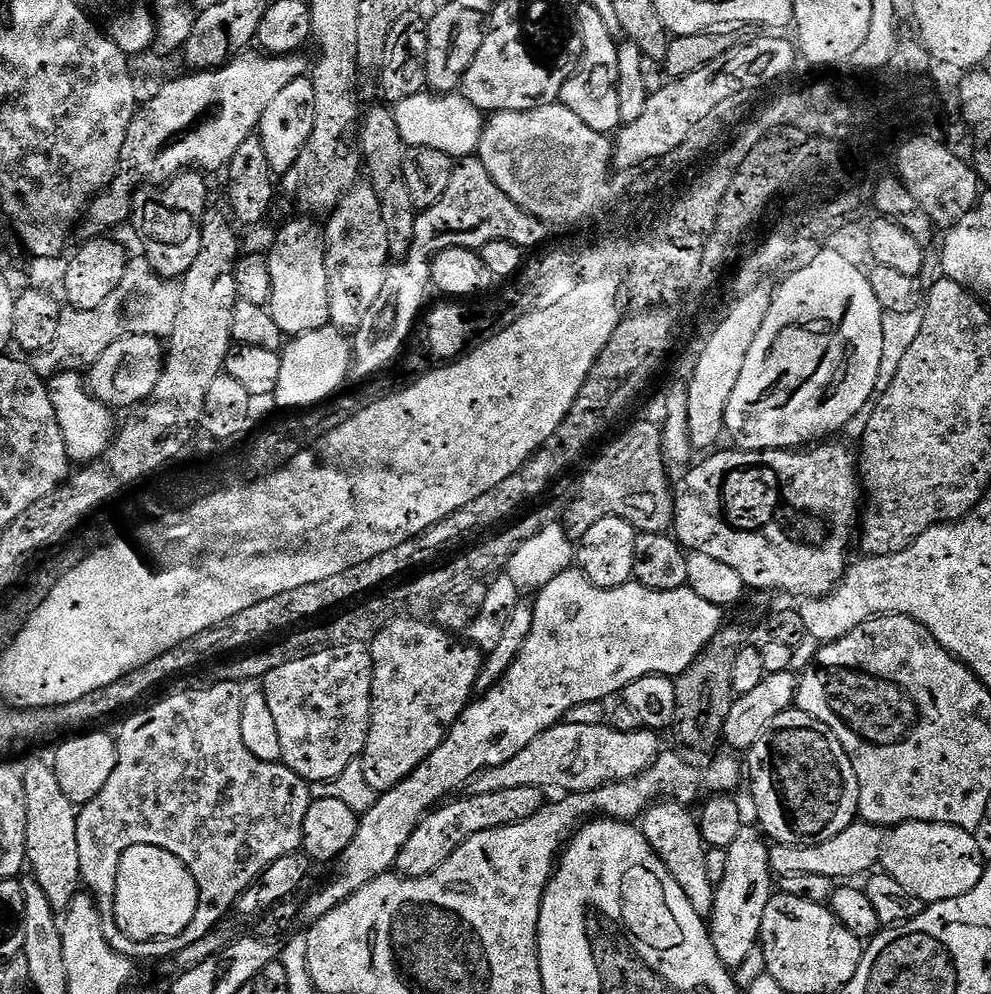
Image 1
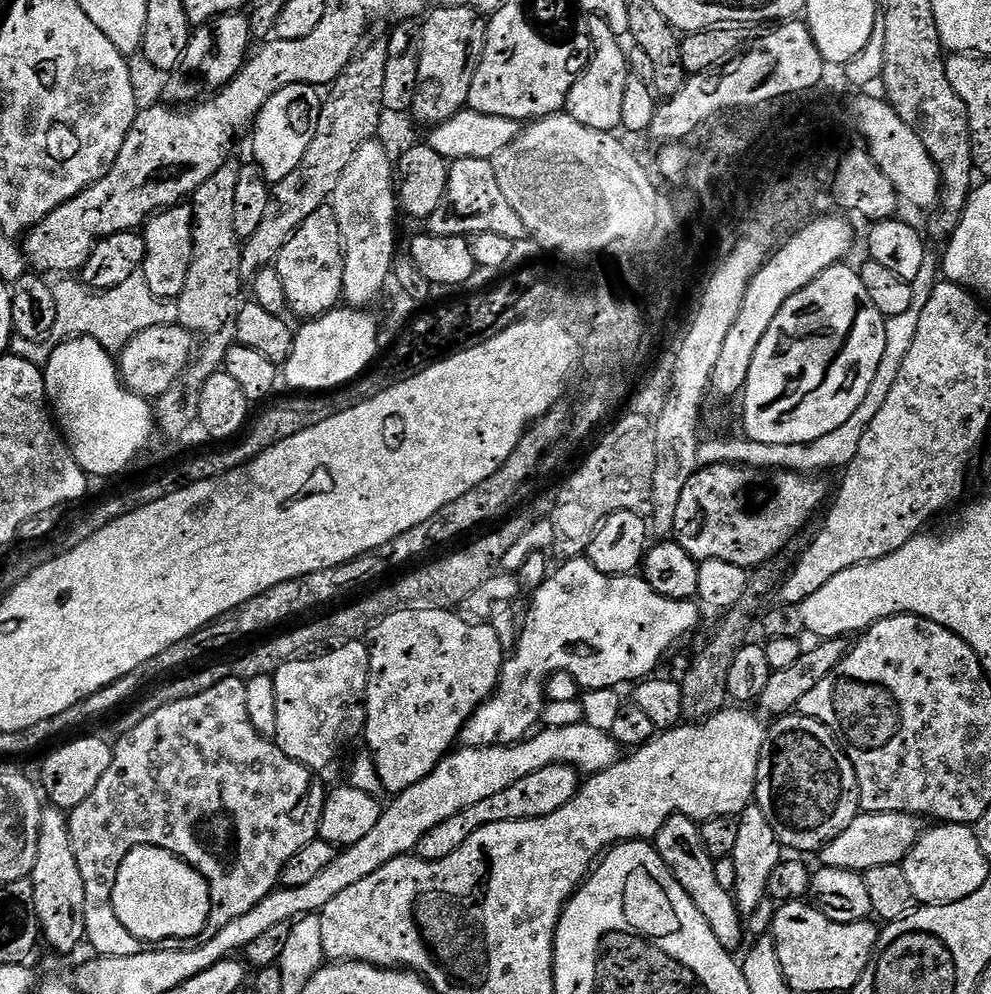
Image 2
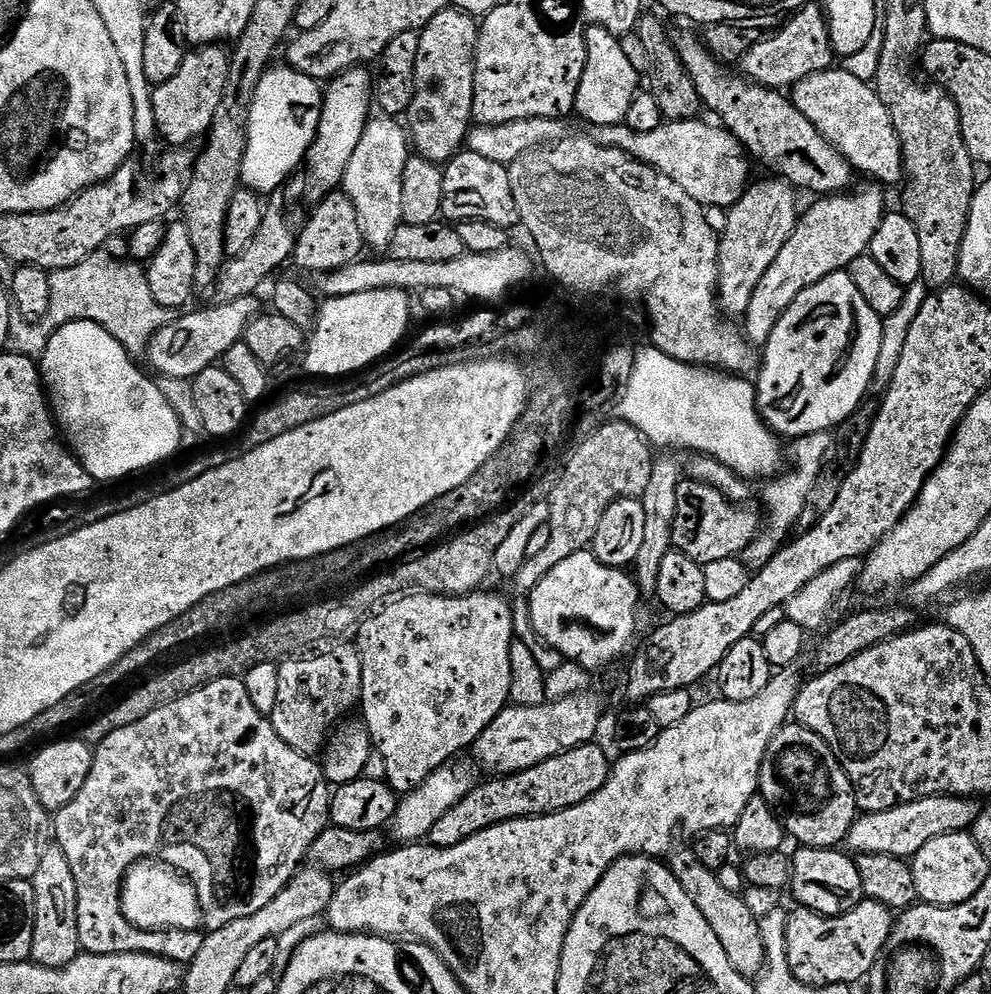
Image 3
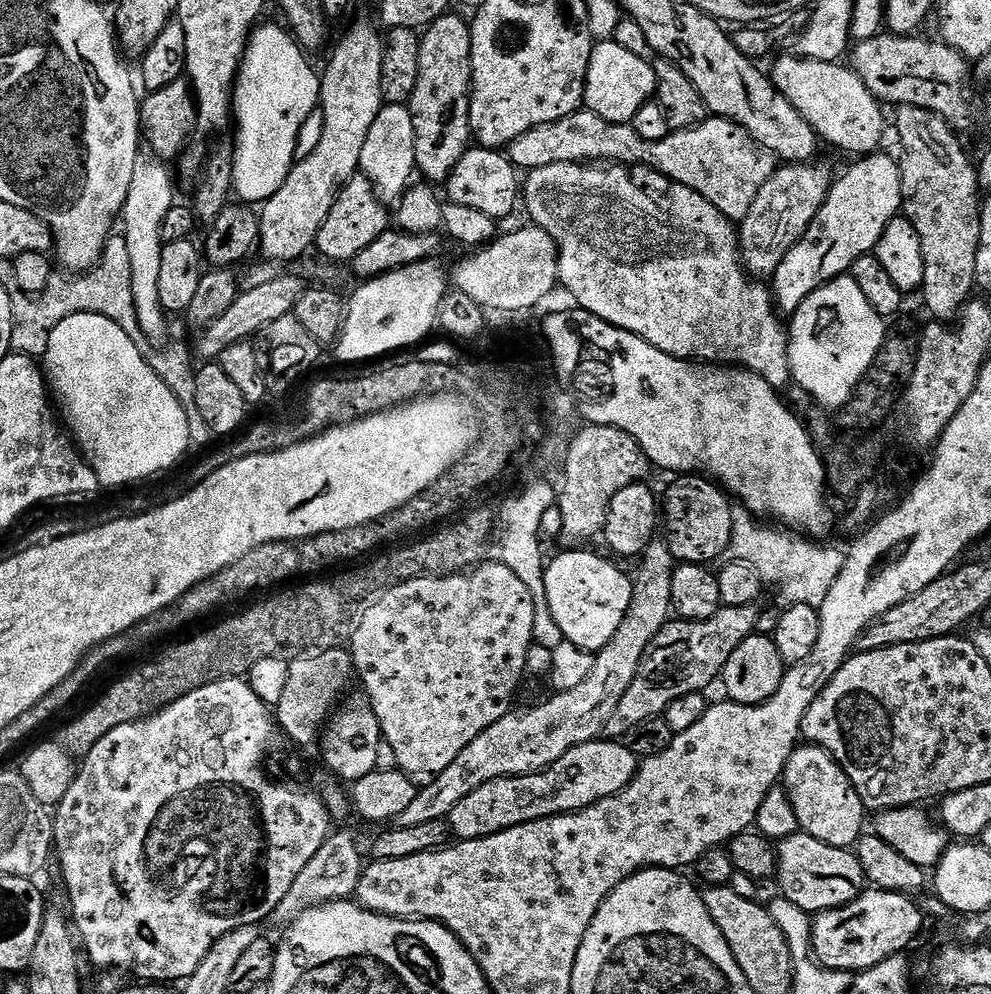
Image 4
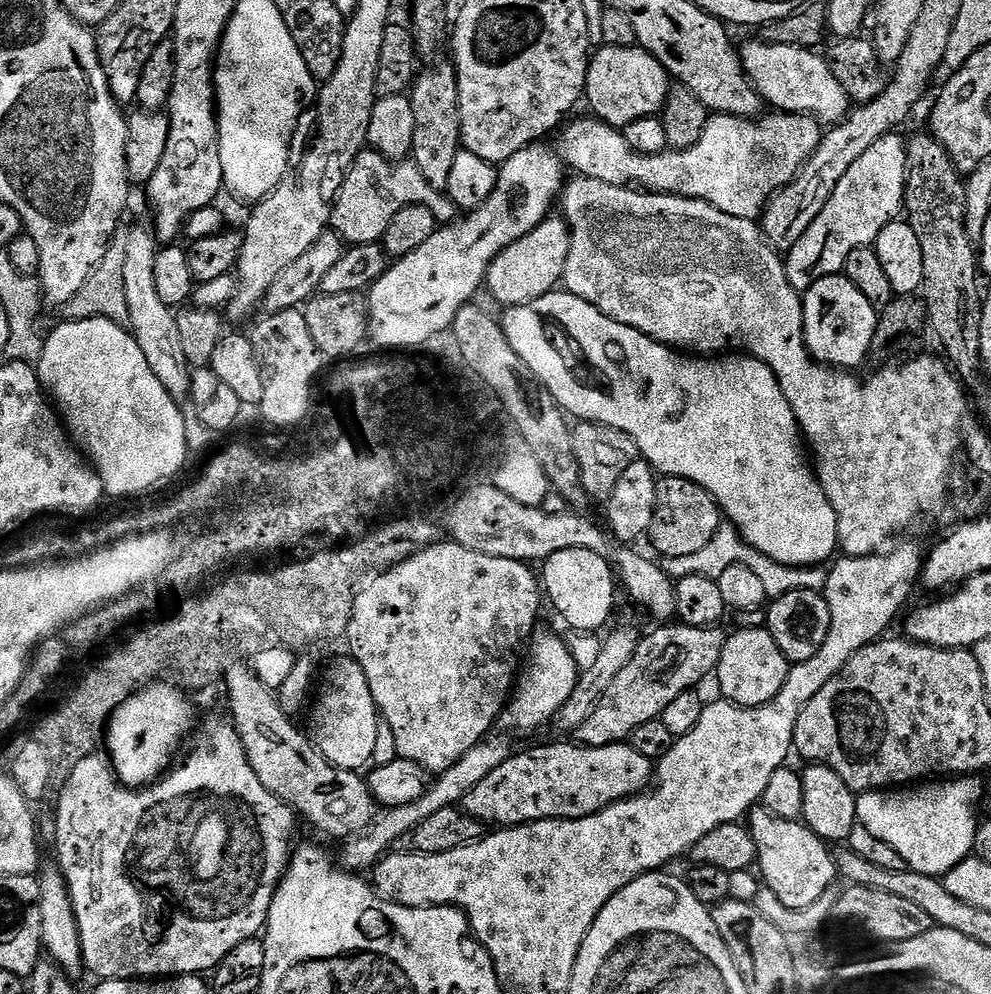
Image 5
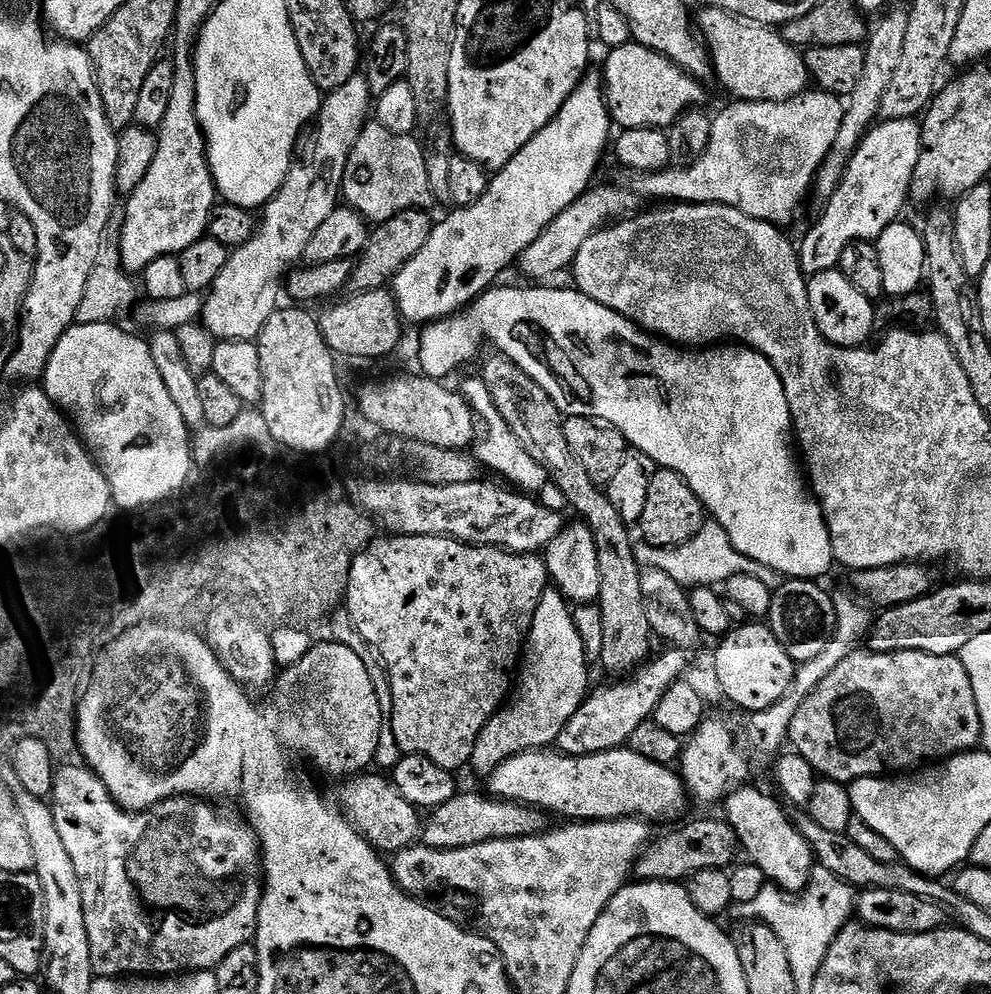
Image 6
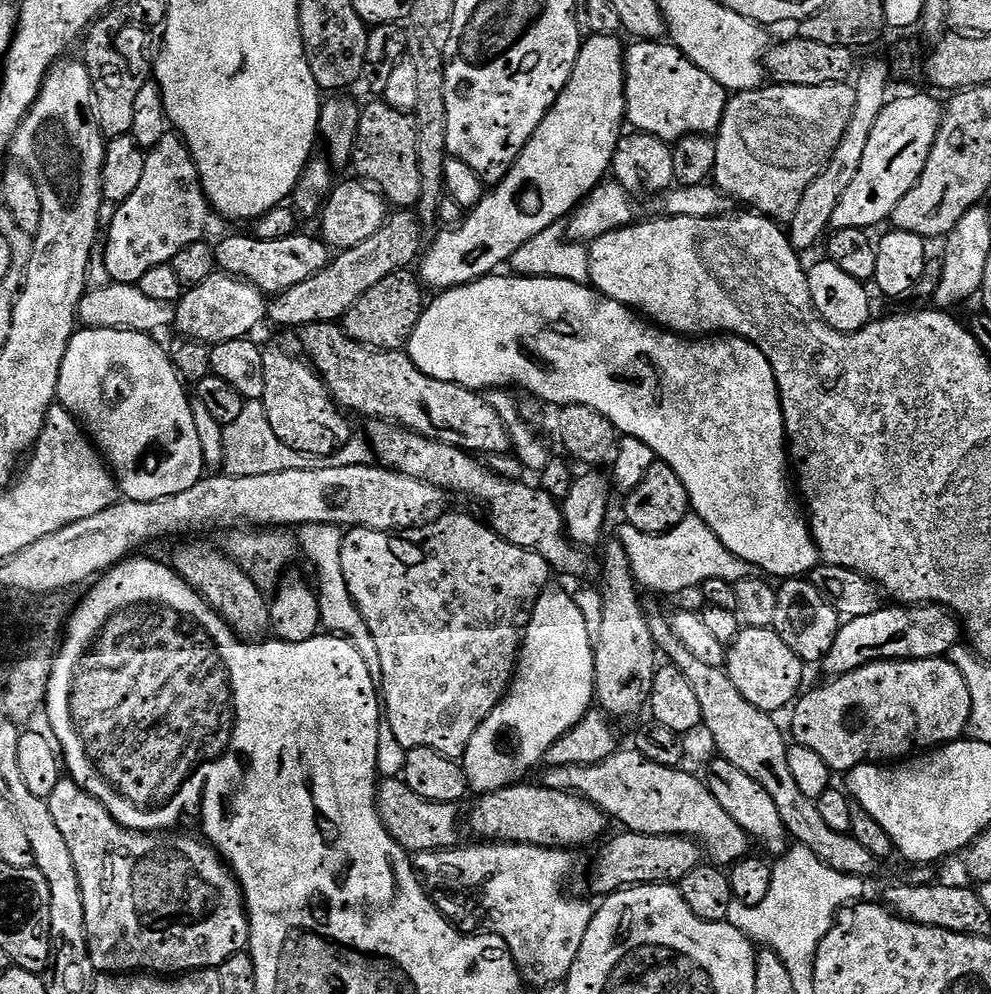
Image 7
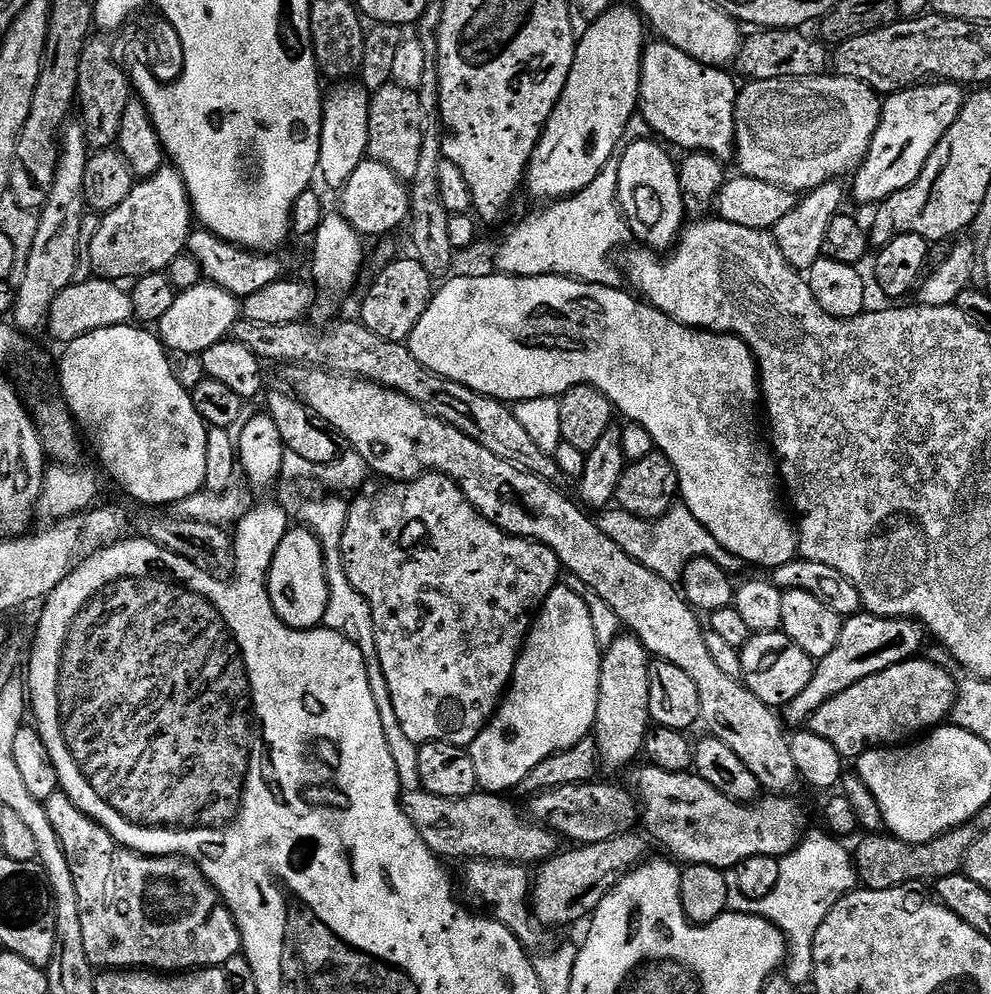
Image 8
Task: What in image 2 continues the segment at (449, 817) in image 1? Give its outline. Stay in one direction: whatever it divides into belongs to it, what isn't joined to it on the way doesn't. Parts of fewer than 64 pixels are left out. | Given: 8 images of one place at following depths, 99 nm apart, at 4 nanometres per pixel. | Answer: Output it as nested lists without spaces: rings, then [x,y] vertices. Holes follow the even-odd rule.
[[[551,764],[542,770],[534,770],[534,774],[526,774],[526,778],[518,778],[514,786],[506,786],[506,790],[483,799],[475,806],[466,806],[466,810],[458,810],[458,814],[454,814],[454,818],[446,818],[446,822],[438,822],[434,830],[422,834],[422,842],[418,842],[415,855],[422,860],[450,858],[450,854],[454,854],[454,850],[464,845],[482,826],[511,820],[537,820],[540,816],[554,814],[554,810],[562,810],[566,802],[576,797],[581,783],[581,773],[569,764]]]

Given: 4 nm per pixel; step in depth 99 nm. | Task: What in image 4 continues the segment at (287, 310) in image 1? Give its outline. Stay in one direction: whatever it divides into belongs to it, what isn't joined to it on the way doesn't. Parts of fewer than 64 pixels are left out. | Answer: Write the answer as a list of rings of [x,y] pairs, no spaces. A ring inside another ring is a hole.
[[[362,174],[353,175],[336,195],[334,206],[322,230],[318,230],[315,251],[325,261],[351,262],[359,252],[366,250],[366,246],[370,246],[370,242],[374,242],[374,238],[378,238],[378,234],[389,231],[390,212],[384,208],[387,208],[385,201],[380,199],[380,195],[376,193],[369,180]]]

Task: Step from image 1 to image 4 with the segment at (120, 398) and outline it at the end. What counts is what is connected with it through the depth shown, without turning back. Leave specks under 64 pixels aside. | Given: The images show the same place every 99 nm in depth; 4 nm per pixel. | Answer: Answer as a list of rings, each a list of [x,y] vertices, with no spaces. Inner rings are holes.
[[[285,274],[275,278],[274,282],[265,282],[252,290],[243,290],[237,295],[234,306],[226,310],[222,318],[215,320],[211,326],[199,333],[200,341],[196,344],[196,352],[204,362],[212,362],[220,357],[226,346],[234,346],[238,342],[255,337],[261,328],[265,328],[274,318],[293,315],[297,301],[306,291],[305,281],[295,274]]]

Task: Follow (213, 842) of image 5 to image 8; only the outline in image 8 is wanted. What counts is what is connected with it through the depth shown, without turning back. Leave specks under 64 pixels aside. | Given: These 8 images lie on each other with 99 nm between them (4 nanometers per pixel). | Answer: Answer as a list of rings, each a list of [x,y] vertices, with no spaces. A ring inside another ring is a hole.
[[[63,790],[43,801],[43,806],[74,876],[84,949],[93,969],[110,970],[114,964],[120,964],[124,970],[212,970],[241,951],[240,929],[232,913],[224,906],[216,908],[217,893],[195,867],[183,868],[180,865],[183,863],[176,858],[156,858],[152,864],[144,864],[147,856],[118,845],[106,829],[85,816]],[[148,876],[160,882],[166,882],[171,876],[181,880],[185,884],[183,895],[188,900],[188,908],[192,908],[192,920],[180,920],[180,924],[148,924],[148,920],[144,920],[144,908],[140,908],[140,896],[144,896],[144,880],[148,880]]]

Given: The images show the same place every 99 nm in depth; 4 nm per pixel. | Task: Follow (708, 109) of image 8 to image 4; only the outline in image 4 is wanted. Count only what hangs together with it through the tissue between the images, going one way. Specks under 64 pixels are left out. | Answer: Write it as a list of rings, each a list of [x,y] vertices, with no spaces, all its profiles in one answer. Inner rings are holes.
[[[611,38],[593,47],[584,83],[583,107],[587,111],[598,114],[598,118],[606,118],[606,122],[631,124],[634,114],[638,114],[638,110],[655,95],[654,70],[645,57],[630,54],[630,50],[618,46]]]

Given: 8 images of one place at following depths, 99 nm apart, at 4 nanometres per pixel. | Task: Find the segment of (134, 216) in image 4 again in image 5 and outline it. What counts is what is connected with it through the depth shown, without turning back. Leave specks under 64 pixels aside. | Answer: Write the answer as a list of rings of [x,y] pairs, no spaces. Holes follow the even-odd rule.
[[[151,227],[131,229],[128,232],[126,266],[122,266],[122,278],[126,281],[126,306],[130,306],[130,331],[138,342],[142,355],[146,357],[146,362],[150,362],[154,378],[166,386],[175,400],[184,402],[189,399],[193,369],[186,362],[186,353],[178,338],[176,312],[168,308],[166,302],[162,302],[154,287],[154,258],[157,251],[158,241]]]

